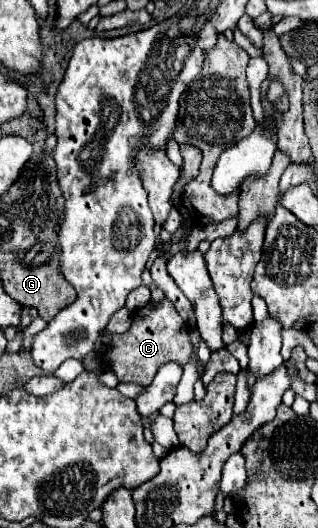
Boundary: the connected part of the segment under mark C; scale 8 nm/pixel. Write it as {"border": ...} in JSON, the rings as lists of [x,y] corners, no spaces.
{"border":[[[169,300],[159,304],[147,304],[135,312],[133,326],[123,336],[113,336],[111,348],[103,356],[109,368],[117,374],[119,382],[133,382],[139,386],[149,386],[155,372],[167,362],[179,362],[185,366],[193,358],[193,344],[185,320],[177,314]]]}

